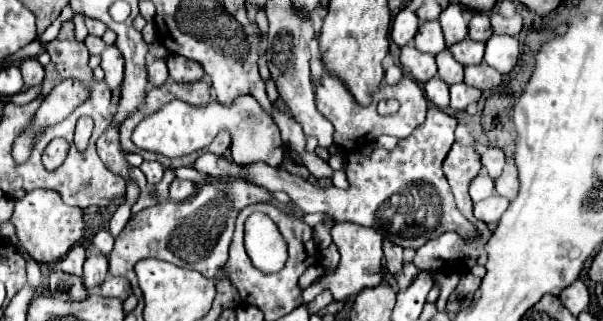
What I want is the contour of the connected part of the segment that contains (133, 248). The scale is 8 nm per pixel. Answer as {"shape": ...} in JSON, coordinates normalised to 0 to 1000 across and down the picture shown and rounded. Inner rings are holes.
{"shape":[[[353,558],[343,576],[333,576],[323,614],[290,632],[290,626],[270,626],[260,645],[244,645],[231,657],[224,676],[214,682],[214,695],[204,707],[204,720],[191,738],[191,769],[177,794],[181,807],[181,850],[214,869],[221,894],[221,919],[231,931],[231,894],[224,863],[224,819],[244,801],[280,813],[294,832],[323,838],[340,863],[363,863],[370,850],[370,819],[376,813],[376,769],[386,738],[390,713],[390,676],[400,651],[420,632],[433,626],[453,626],[449,601],[436,583],[406,570],[403,558]]]}

